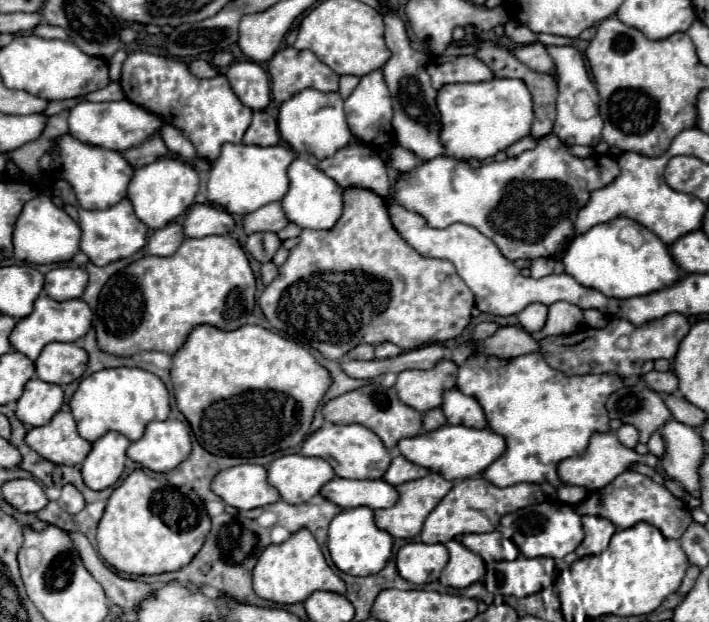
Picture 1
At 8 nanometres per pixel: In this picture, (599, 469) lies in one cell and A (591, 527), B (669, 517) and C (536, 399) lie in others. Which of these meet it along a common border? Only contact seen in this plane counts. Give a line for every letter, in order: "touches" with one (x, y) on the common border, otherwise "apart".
A: apart
B: touches (610, 481)
C: touches (577, 455)

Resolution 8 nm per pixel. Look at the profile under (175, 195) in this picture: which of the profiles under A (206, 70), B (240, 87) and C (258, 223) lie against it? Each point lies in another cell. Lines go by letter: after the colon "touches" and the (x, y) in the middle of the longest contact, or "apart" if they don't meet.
A: apart
B: apart
C: apart

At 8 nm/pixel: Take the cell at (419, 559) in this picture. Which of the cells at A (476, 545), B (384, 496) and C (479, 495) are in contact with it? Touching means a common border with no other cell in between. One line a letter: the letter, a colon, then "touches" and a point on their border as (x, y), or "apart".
A: apart
B: apart
C: touches (430, 543)

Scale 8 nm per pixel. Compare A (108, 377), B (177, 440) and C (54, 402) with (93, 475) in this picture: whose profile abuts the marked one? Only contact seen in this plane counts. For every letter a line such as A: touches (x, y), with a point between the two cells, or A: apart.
A: touches (115, 431)
B: touches (127, 450)
C: apart

